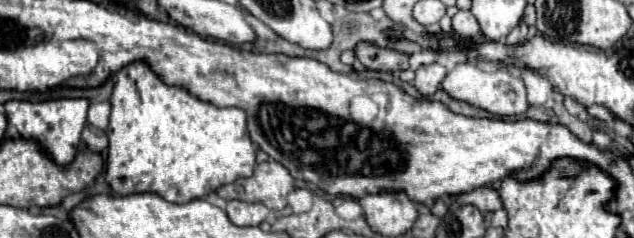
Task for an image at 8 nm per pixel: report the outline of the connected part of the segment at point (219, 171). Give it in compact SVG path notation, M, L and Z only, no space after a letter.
M134 61L116 73L110 103L112 113L106 129L110 139L106 181L116 195L156 193L170 203L186 203L194 197L212 193L238 177L248 177L254 171L256 147L248 137L246 113L238 107L216 107L190 95L184 87L166 85L144 61Z

